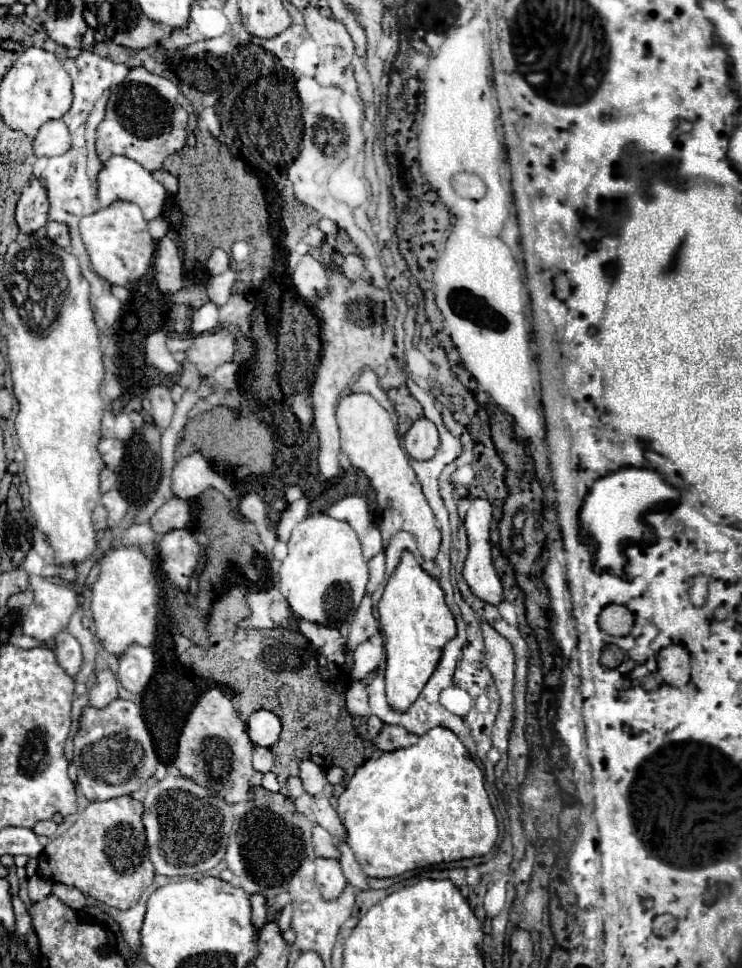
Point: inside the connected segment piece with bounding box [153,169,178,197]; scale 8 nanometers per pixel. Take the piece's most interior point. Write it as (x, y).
(169, 181)

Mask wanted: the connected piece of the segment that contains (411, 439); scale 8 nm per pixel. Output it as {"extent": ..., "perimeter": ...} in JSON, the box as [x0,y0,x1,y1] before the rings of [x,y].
{"extent":[403,417,439,461],"perimeter":[[[421,417],[411,425],[407,435],[403,437],[403,445],[405,445],[405,451],[409,453],[409,457],[413,457],[417,461],[427,461],[437,451],[439,433],[431,421]]]}

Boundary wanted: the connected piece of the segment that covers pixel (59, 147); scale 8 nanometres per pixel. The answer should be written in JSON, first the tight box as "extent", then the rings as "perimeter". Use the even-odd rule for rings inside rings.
{"extent":[33,119,71,157],"perimeter":[[[61,119],[47,121],[41,125],[39,135],[33,141],[33,151],[37,157],[63,155],[71,147],[71,133]]]}

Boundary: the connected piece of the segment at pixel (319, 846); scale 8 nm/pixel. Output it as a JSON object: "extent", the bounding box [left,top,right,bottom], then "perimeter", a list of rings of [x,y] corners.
{"extent":[313,825,339,859],"perimeter":[[[313,825],[313,845],[315,845],[315,855],[327,857],[327,859],[337,859],[339,851],[333,843],[333,837],[329,831],[325,831],[321,825]]]}

